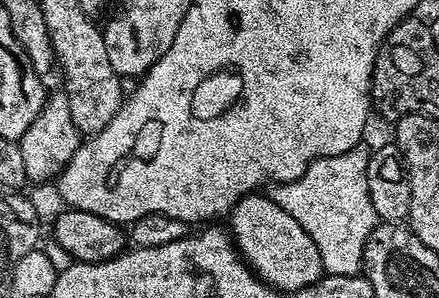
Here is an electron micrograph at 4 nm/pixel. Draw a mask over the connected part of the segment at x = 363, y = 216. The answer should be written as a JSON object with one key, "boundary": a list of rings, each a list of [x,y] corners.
{"boundary":[[[360,144],[349,152],[318,158],[297,180],[276,182],[269,190],[273,204],[281,204],[309,232],[313,244],[317,244],[317,252],[321,252],[321,264],[327,274],[358,275],[363,268],[365,240],[369,240],[377,225],[367,179],[371,150],[365,147]]]}

